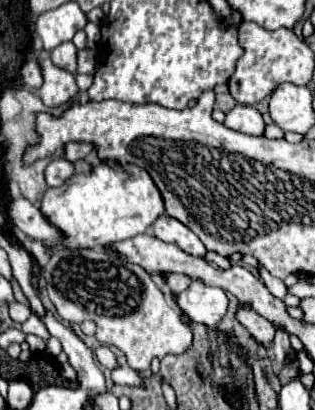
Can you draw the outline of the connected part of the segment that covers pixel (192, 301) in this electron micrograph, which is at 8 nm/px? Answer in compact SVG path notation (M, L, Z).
M193 280L191 286L179 294L177 308L189 314L193 322L205 324L209 328L217 326L219 320L227 312L227 294L221 288L213 288L203 284L201 280Z

